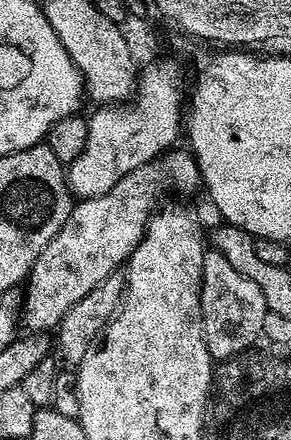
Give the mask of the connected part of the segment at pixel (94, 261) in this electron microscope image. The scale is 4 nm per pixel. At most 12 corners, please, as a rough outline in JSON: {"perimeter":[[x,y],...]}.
{"perimeter":[[173,147],[73,203],[22,292],[27,331],[55,329],[144,237],[156,192],[201,191]]}

